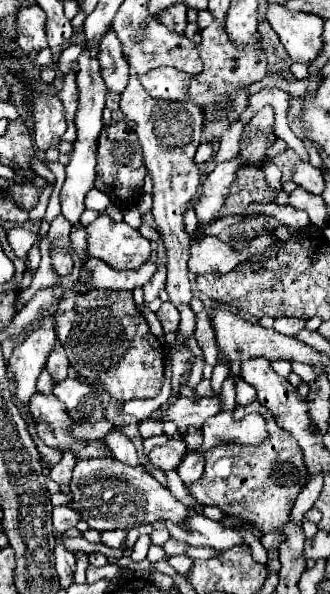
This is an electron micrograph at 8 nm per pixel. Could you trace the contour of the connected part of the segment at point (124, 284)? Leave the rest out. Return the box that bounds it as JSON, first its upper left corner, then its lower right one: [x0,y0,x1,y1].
[85,259,157,289]

